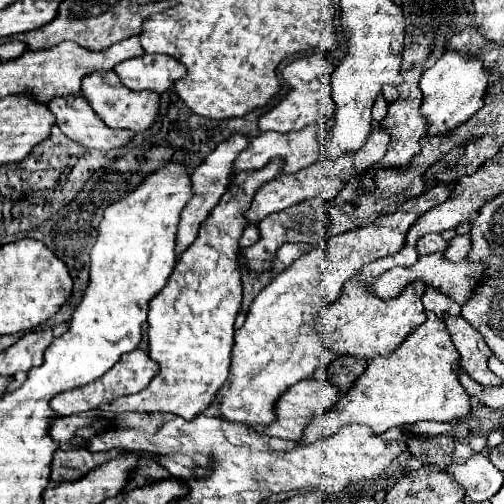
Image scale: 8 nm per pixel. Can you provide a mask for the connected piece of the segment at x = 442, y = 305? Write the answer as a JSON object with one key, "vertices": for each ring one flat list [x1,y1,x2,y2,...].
{"vertices":[[427,289,423,295,423,306,427,311,435,311,437,316,442,318,448,312,451,315,460,315,461,306,456,303,452,298,443,295,437,289]]}

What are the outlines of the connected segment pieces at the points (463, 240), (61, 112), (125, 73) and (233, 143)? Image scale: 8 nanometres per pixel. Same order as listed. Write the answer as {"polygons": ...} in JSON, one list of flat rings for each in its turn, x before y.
{"polygons":[[[457,235,449,241,449,251,445,253,447,261,461,261,463,255,469,253,469,235]],[[81,95,53,97,47,107,55,115,55,123,65,135,89,149,117,149,135,135,129,129,107,127,99,117,95,117,95,111,87,107,87,101]],[[141,55,135,59,121,61,113,69,121,83,133,91,155,91,163,93,169,85,181,77,185,77,187,69,183,63,169,55]],[[233,133,227,141,219,143,217,149,193,171,191,181,193,181,195,193,193,193,193,199,185,205,185,209,183,209,183,213,181,213,181,223,179,223,179,233,177,233,177,255,181,255,187,245,191,245,191,241,197,237,197,231,199,231,201,221,207,219,209,211,217,205,217,201,221,199,221,195,227,191,229,181,231,181,229,177,231,177,231,173,233,173,231,169,233,169,233,165,235,165,235,159,239,157,239,153,241,153,243,149,247,149,249,141,251,141,251,139,249,139,247,135]]]}

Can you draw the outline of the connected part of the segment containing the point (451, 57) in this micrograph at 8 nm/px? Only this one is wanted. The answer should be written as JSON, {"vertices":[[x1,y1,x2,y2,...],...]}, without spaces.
{"vertices":[[447,49,421,77,421,91,423,91,423,103,421,113,429,123,429,135,443,133,447,129,453,129,467,119,473,117,473,113,483,107,483,97,489,85,489,69,483,67,481,61,473,61,467,55,459,51]]}

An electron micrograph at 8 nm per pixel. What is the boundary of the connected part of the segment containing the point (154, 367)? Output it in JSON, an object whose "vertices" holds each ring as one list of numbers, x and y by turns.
{"vertices":[[135,349,131,353,125,353,103,377,99,377,91,385,85,385,85,387,79,387,79,389,71,389,67,393,59,393,59,397,53,397,51,399,51,409,55,413,59,413,59,415,77,415,77,413,83,413,83,411,97,409,101,405,109,405,117,397,139,393,141,389,145,389,149,385,149,381,157,373,159,373,159,365,147,355,147,351]]}

